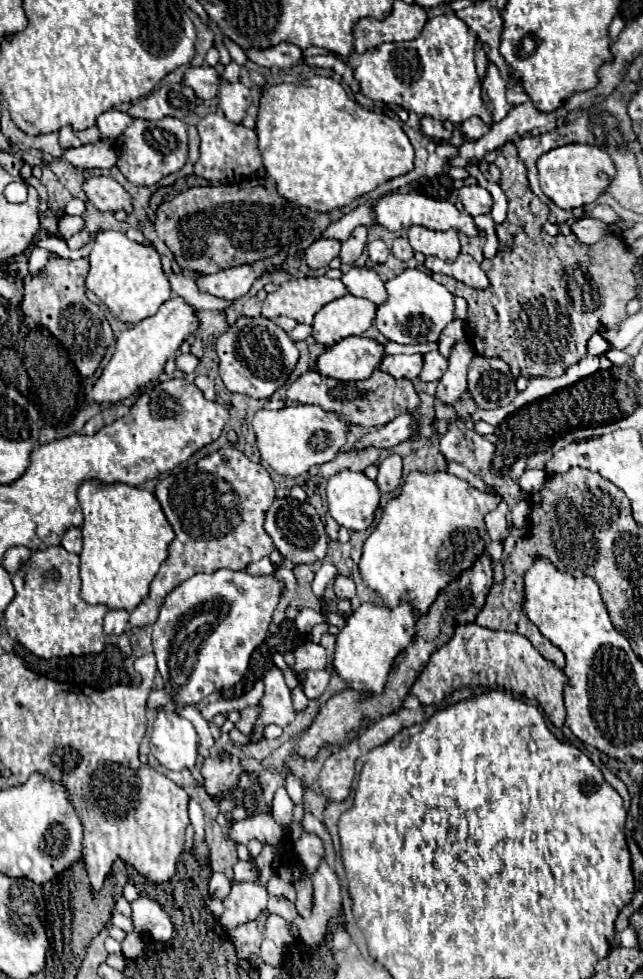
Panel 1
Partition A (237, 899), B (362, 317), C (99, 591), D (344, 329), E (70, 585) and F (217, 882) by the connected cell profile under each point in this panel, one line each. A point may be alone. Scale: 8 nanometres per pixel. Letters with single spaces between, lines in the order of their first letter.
A
B D
C
E
F

